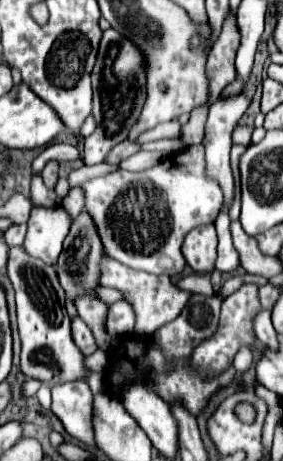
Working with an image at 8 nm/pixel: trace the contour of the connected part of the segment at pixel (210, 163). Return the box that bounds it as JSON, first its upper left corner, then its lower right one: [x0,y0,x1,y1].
[205,93,249,209]

